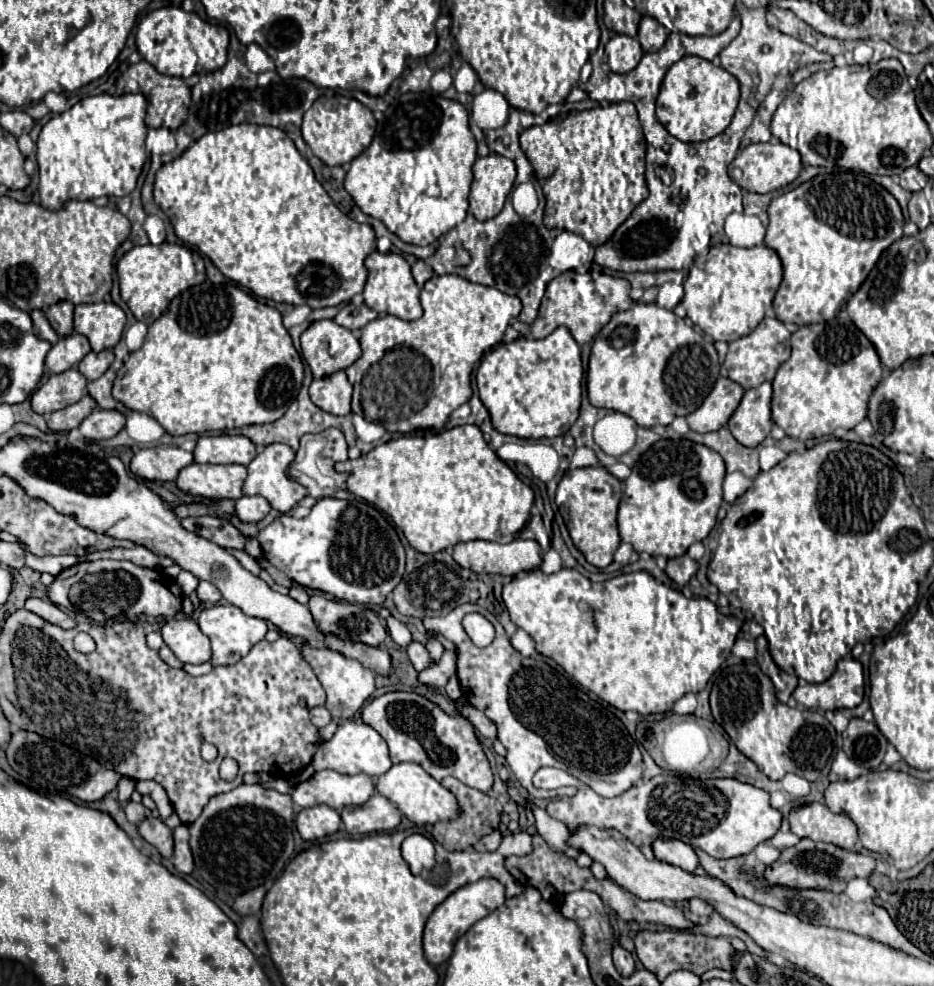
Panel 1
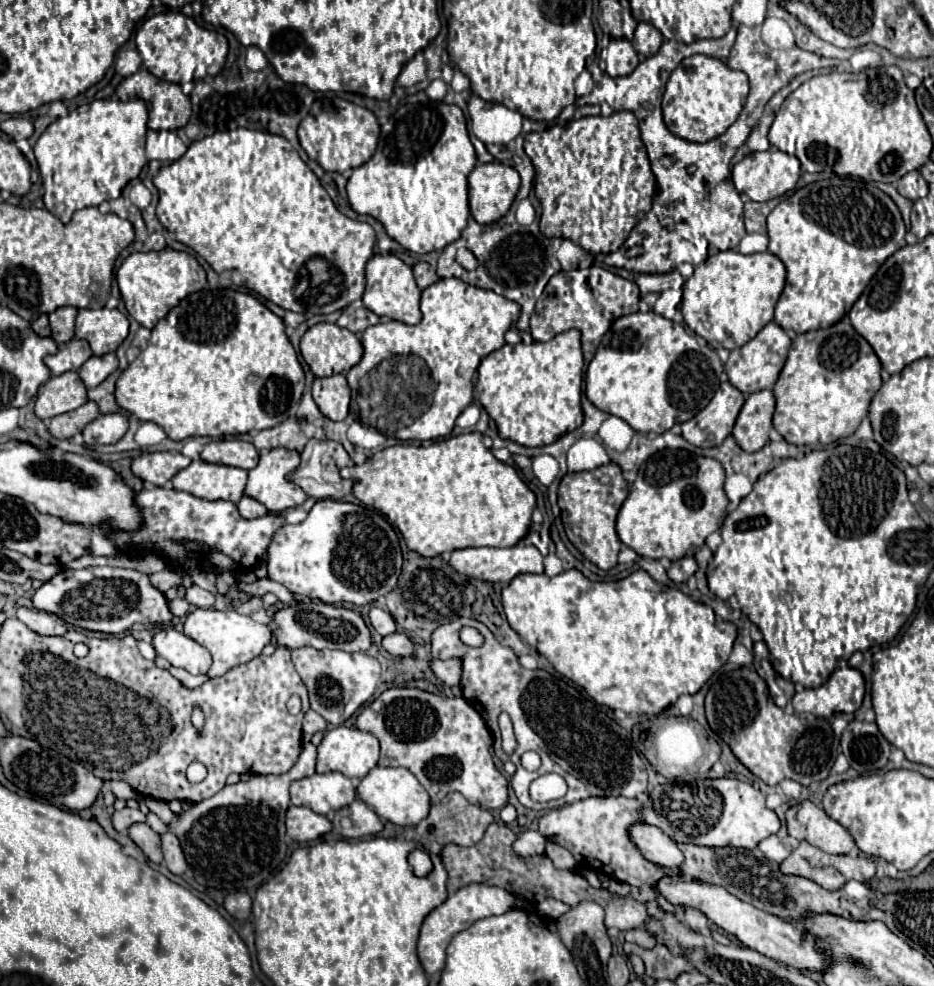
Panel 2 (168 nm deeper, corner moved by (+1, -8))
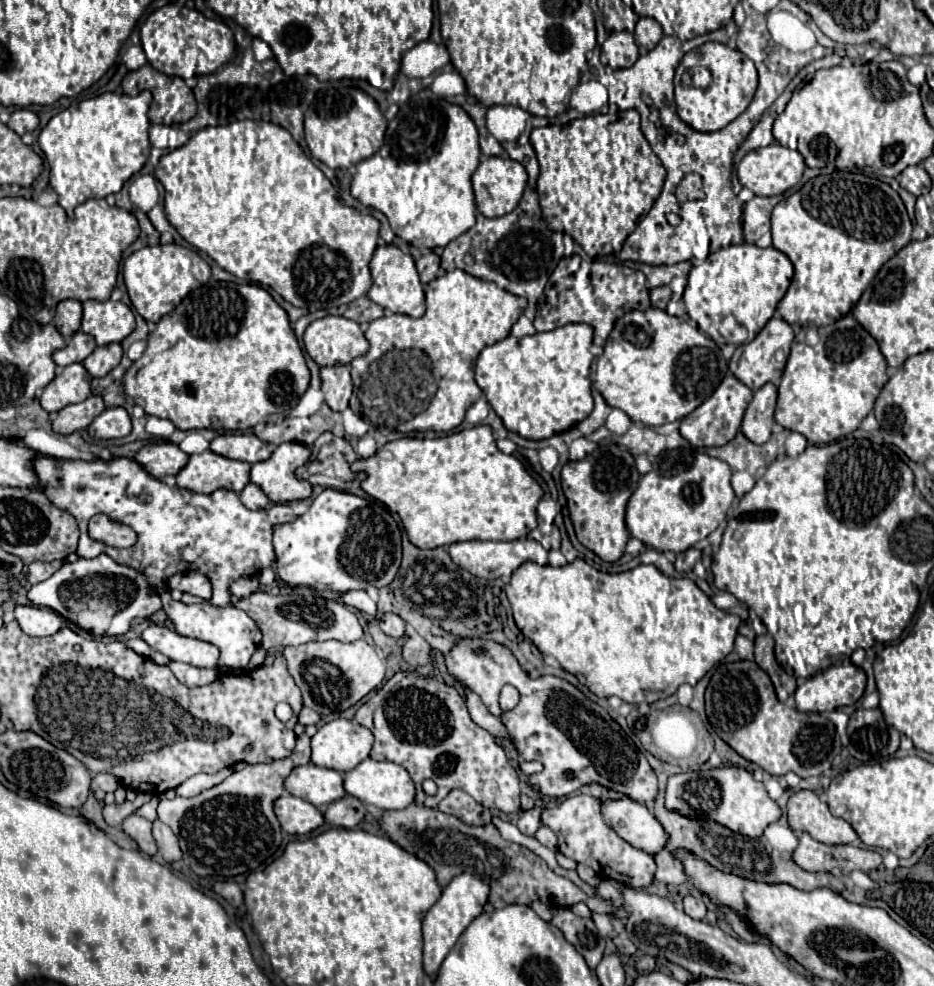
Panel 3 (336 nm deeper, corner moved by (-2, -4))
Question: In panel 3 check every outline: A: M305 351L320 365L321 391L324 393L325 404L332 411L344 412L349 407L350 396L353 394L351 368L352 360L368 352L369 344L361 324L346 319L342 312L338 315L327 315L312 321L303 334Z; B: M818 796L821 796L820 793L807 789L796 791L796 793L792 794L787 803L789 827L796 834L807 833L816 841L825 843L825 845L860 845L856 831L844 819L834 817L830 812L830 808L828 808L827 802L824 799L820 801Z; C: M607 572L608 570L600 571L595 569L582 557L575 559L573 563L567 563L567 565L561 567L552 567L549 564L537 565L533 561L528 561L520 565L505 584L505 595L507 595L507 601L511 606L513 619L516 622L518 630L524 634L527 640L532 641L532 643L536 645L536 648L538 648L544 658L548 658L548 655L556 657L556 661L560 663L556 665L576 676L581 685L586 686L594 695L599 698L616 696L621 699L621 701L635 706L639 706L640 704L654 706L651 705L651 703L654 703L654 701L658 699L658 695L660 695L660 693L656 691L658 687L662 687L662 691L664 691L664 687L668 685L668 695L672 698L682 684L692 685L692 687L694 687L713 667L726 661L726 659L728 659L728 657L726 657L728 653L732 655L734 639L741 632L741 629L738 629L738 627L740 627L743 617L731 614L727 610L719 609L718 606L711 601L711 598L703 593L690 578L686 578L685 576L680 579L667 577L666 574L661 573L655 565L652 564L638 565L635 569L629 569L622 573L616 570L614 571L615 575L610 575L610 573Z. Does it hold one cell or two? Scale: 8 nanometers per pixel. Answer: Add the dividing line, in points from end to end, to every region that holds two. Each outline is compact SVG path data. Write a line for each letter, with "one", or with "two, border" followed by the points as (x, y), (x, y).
A: two, border (348, 366), (336, 363), (321, 368)
B: one
C: one

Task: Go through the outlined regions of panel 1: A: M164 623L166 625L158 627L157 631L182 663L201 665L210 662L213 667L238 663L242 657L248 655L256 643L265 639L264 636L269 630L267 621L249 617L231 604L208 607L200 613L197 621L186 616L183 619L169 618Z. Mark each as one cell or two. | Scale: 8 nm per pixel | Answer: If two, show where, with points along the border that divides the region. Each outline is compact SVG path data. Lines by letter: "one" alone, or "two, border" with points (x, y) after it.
A: two, border (197, 621), (199, 628), (210, 643), (211, 656), (209, 661)

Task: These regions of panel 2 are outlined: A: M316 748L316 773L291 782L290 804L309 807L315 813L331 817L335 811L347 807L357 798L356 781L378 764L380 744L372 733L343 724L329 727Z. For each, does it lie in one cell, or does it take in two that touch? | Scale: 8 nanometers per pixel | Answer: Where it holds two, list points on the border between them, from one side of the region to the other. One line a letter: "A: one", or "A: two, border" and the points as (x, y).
A: two, border (316, 772), (338, 771), (355, 781)

